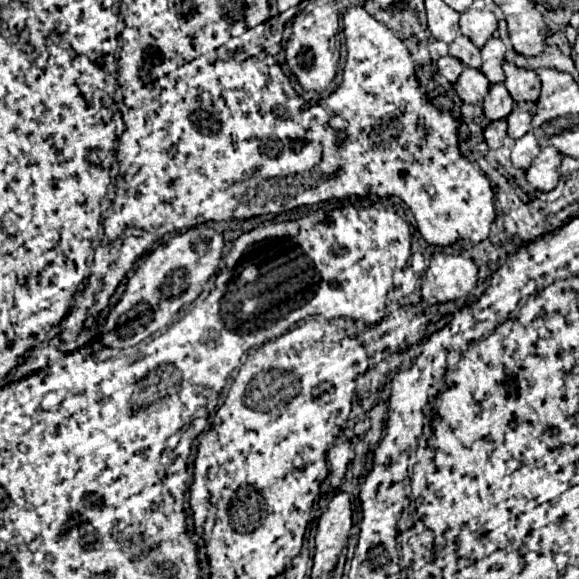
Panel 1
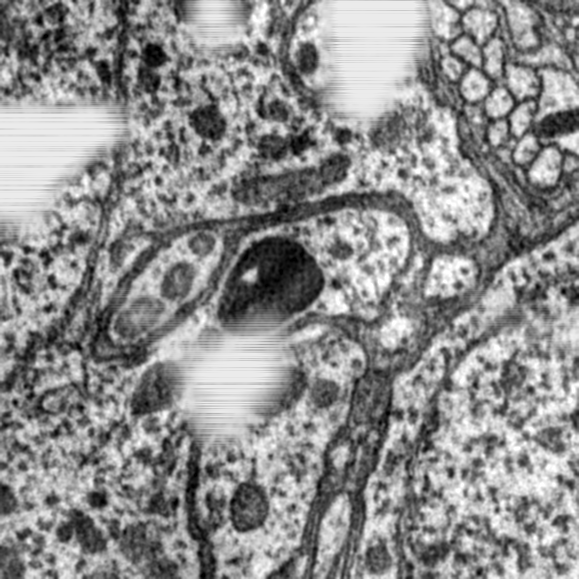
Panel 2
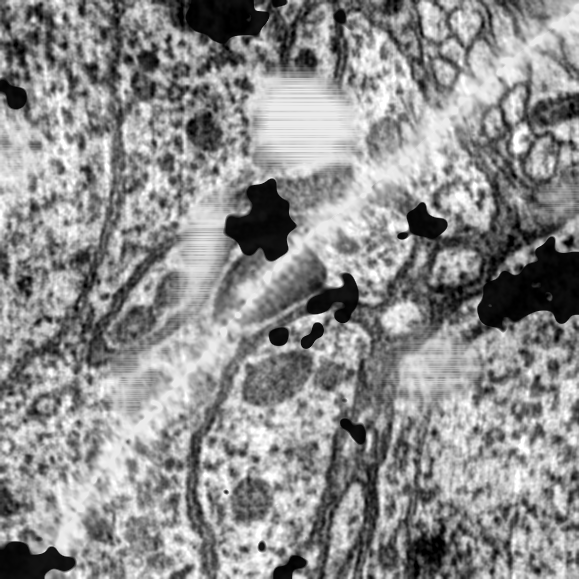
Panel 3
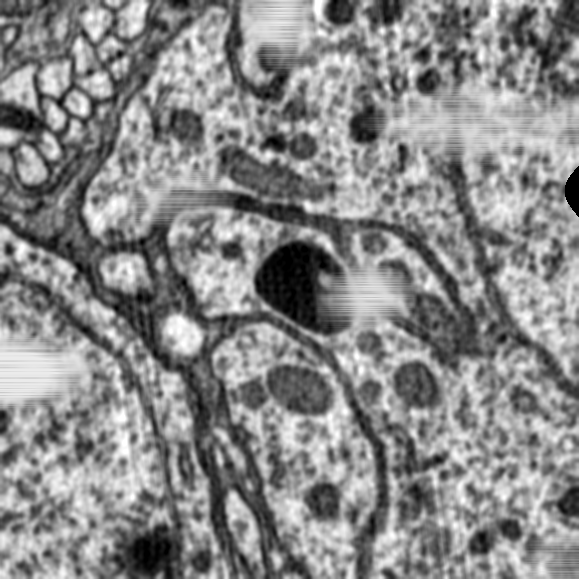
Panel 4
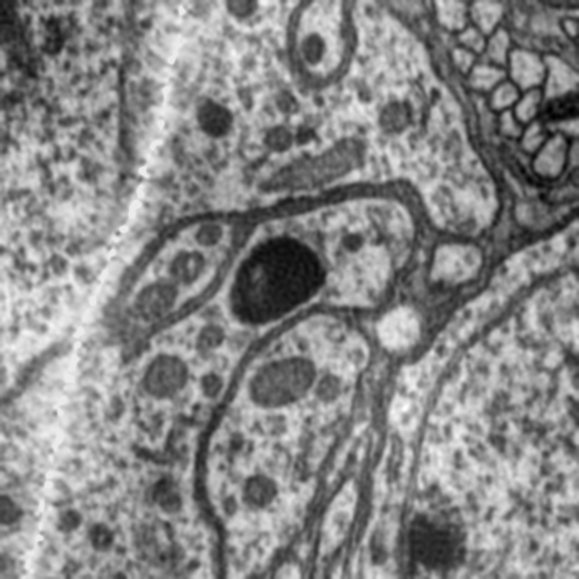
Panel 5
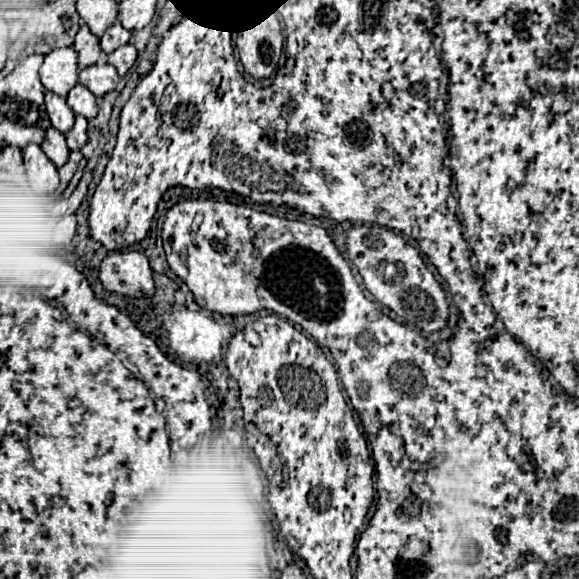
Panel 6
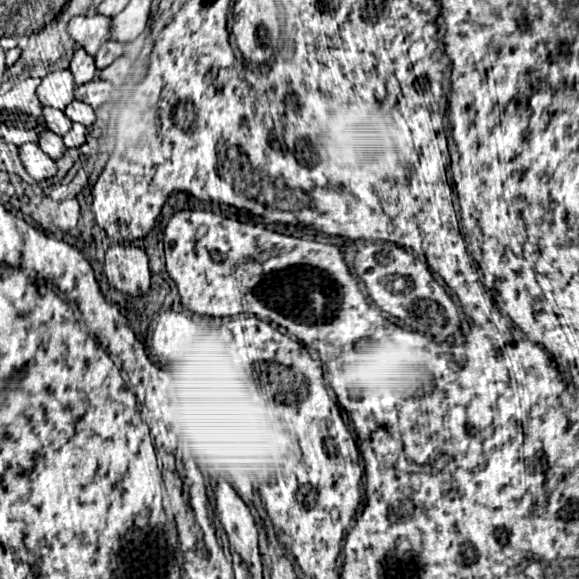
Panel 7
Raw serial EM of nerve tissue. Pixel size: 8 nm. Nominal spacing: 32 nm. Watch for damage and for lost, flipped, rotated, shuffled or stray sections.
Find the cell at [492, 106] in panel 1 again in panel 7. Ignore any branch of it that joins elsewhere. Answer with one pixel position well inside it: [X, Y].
[77, 112]

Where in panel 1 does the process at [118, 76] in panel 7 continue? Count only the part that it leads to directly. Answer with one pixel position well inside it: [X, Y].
[449, 67]

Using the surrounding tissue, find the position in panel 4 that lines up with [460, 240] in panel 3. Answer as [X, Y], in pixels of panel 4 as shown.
[120, 246]

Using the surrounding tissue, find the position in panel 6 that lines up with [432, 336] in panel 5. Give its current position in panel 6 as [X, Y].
[157, 342]

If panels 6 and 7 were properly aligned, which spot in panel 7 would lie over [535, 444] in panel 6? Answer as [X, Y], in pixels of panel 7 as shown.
[549, 447]

